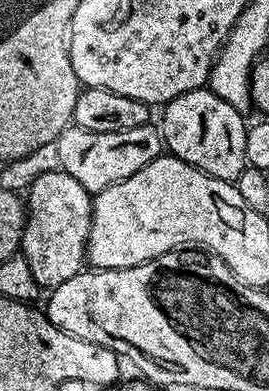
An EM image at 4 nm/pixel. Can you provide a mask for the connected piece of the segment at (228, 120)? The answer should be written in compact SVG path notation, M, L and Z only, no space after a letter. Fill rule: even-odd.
M199 87L196 91L181 93L181 97L173 97L173 101L166 103L162 111L161 134L170 154L201 169L206 175L228 181L238 179L248 166L245 157L248 120L243 120L244 112L229 105L229 101L217 97L217 93L207 87Z

